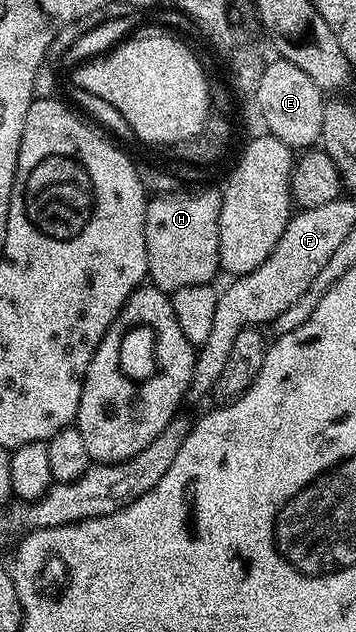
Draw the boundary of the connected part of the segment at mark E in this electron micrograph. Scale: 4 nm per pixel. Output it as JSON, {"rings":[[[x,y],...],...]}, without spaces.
{"rings":[[[281,56],[275,59],[275,62],[270,60],[265,63],[258,92],[261,111],[268,120],[269,134],[288,144],[295,152],[313,147],[321,139],[324,128],[324,108],[327,104],[324,92],[312,84],[312,76],[300,72],[296,64]]]}

